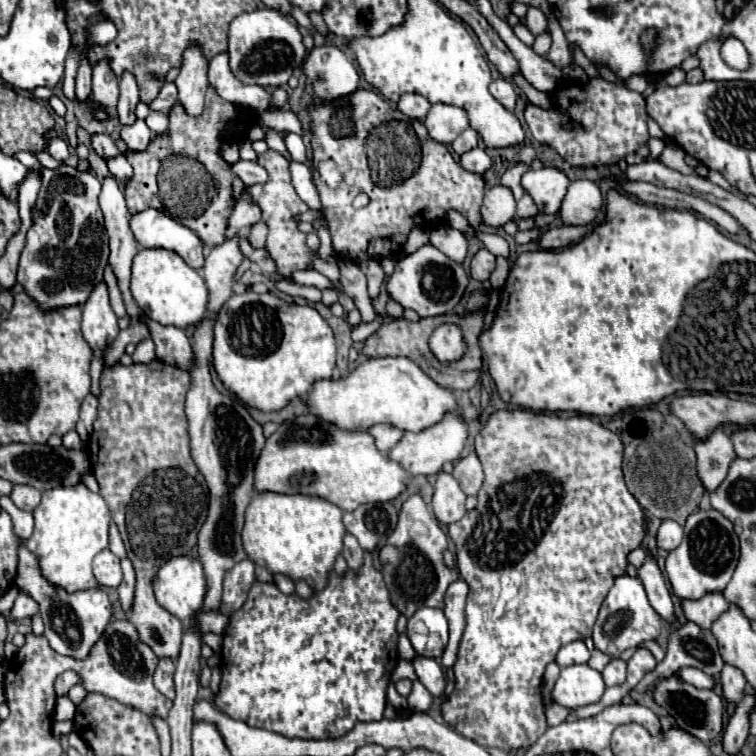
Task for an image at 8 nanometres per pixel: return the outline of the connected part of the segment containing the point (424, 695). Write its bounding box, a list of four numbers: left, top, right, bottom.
[408,680,432,712]

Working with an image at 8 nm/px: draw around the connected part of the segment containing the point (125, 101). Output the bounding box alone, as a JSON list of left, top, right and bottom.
[118,74,140,124]

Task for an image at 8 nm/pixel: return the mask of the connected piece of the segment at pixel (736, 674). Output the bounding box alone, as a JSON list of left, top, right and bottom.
[720,664,746,706]

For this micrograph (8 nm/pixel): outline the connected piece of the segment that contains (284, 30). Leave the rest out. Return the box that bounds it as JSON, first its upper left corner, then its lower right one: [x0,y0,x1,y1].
[228,8,306,88]

